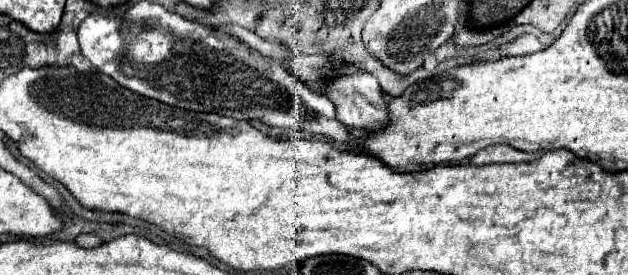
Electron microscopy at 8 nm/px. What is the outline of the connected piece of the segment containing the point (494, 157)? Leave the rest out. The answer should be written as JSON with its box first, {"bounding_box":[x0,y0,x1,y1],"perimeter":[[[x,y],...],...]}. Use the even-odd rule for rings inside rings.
{"bounding_box":[470,146,532,166],"perimeter":[[[490,146],[470,158],[470,164],[484,166],[484,164],[502,164],[502,162],[530,162],[532,154],[514,150],[512,146]]]}

